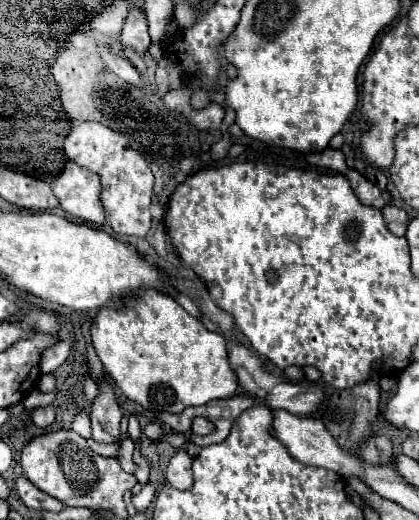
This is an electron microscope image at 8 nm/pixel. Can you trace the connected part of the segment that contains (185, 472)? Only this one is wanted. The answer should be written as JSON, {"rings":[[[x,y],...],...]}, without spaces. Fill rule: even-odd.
{"rings":[[[180,449],[168,463],[166,481],[176,489],[190,489],[192,485],[192,459],[190,455]]]}

